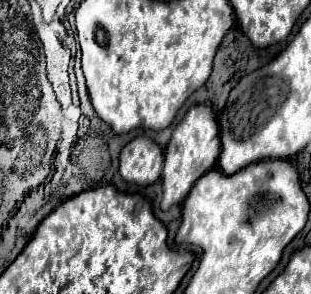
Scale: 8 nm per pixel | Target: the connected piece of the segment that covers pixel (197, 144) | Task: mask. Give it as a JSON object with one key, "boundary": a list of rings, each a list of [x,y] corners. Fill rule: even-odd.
{"boundary":[[[210,102],[196,104],[188,108],[184,118],[178,122],[166,146],[166,160],[162,172],[162,210],[170,210],[170,206],[184,202],[194,182],[216,166],[216,154],[220,154],[220,128],[216,126],[216,108]]]}

